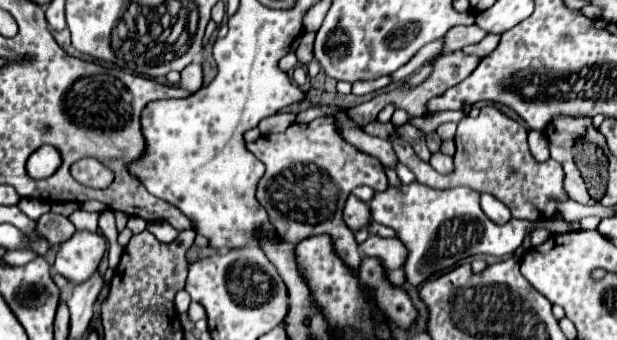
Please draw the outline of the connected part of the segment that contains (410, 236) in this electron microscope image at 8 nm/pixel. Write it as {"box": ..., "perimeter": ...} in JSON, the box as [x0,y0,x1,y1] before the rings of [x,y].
{"box":[370,182,572,286],"perimeter":[[[412,182],[408,185],[401,185],[398,188],[390,186],[386,188],[386,192],[376,192],[374,200],[370,200],[370,218],[378,224],[390,226],[396,232],[396,238],[406,246],[406,262],[402,266],[406,282],[412,286],[420,286],[424,280],[428,280],[430,276],[444,272],[448,268],[452,268],[454,264],[458,264],[460,260],[474,256],[474,254],[492,254],[492,256],[506,256],[506,254],[514,254],[514,250],[522,244],[526,232],[530,228],[548,228],[552,234],[566,234],[572,232],[572,228],[568,226],[566,220],[562,222],[554,222],[554,220],[540,220],[540,222],[530,222],[530,220],[516,220],[512,218],[506,224],[494,224],[480,208],[478,202],[478,192],[470,190],[470,188],[454,188],[454,190],[436,190],[428,188],[419,182]]]}

